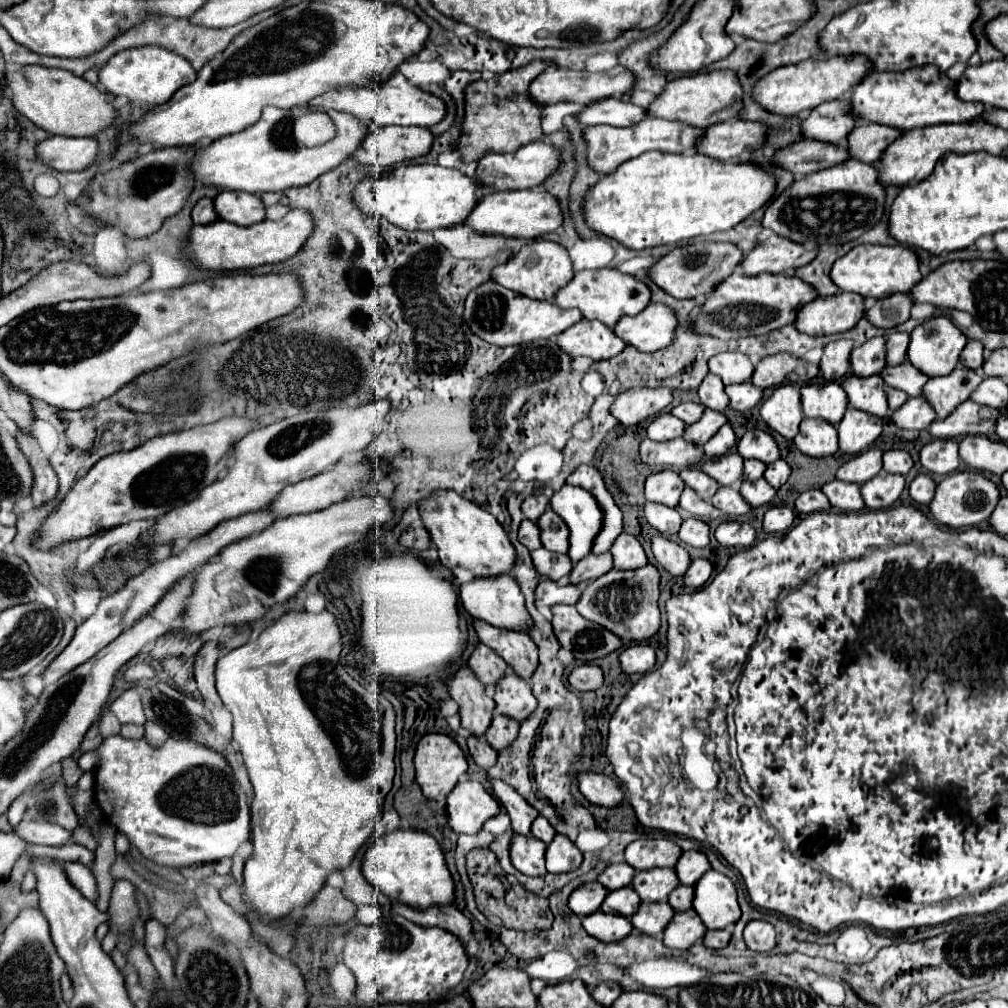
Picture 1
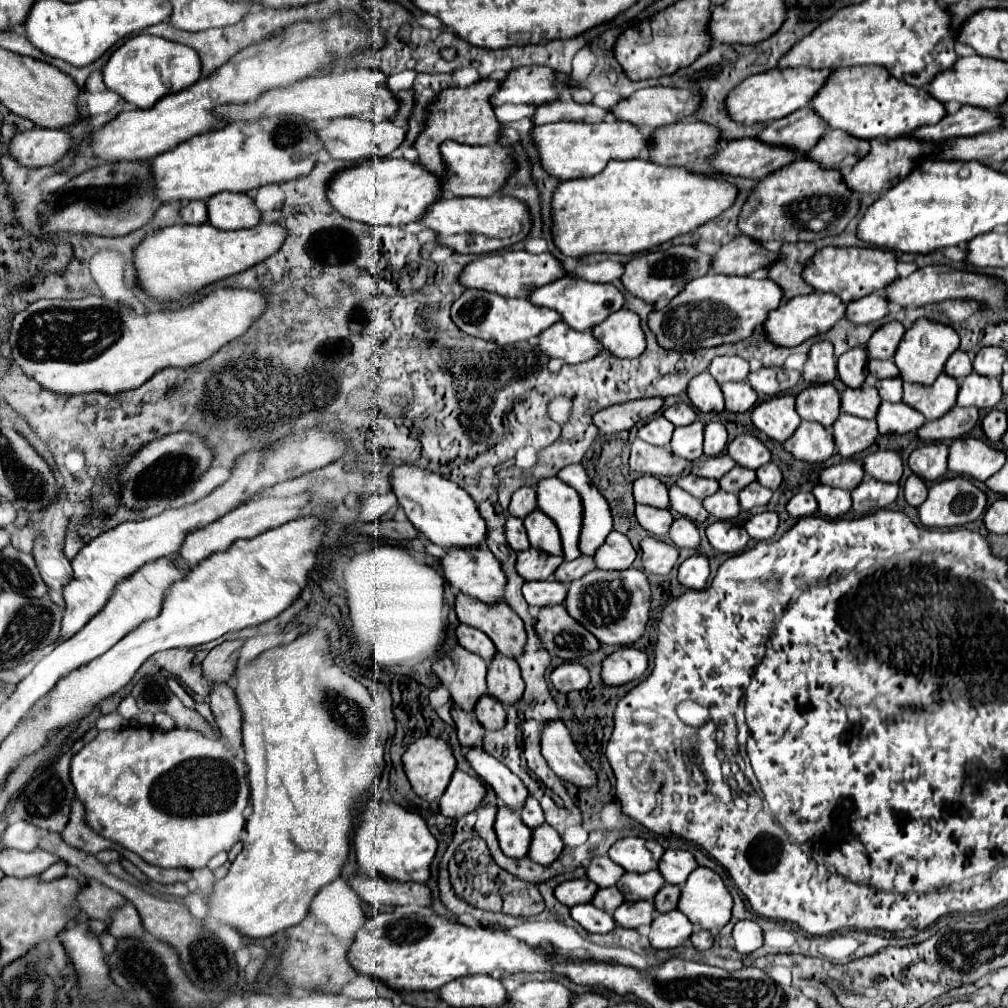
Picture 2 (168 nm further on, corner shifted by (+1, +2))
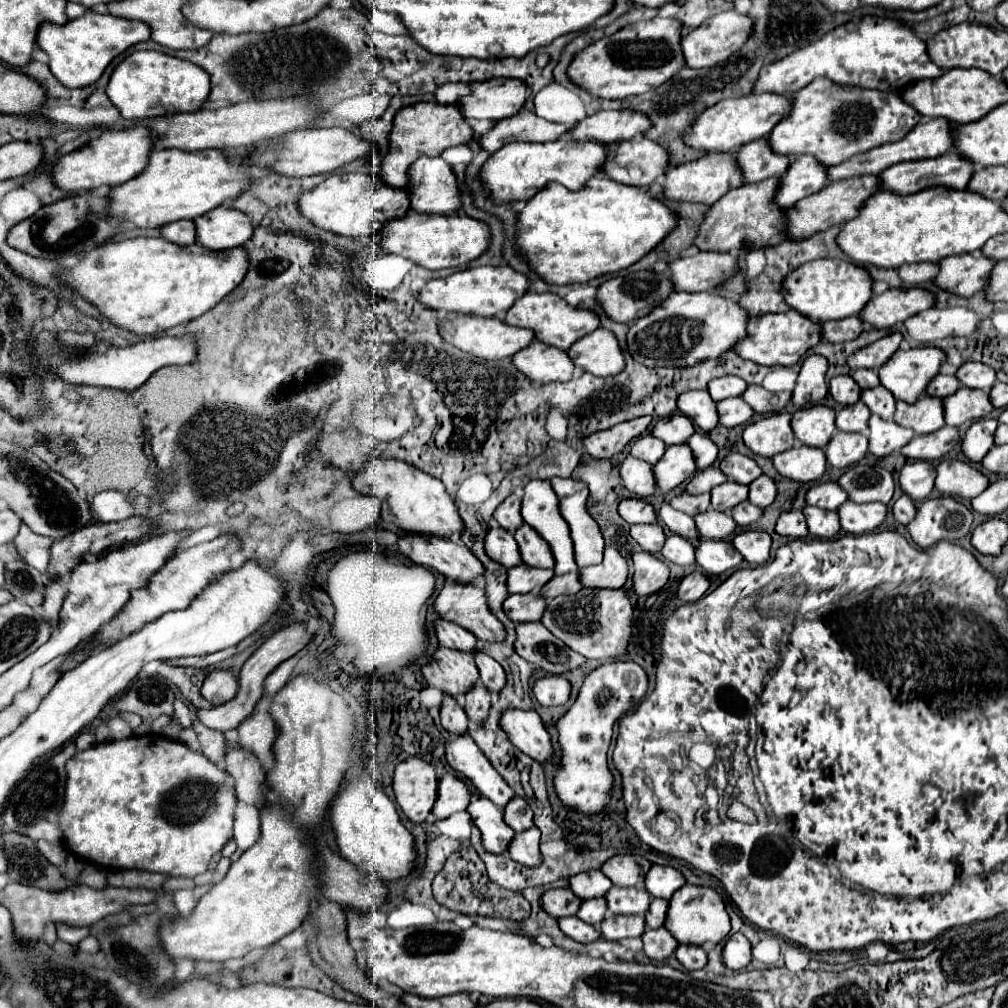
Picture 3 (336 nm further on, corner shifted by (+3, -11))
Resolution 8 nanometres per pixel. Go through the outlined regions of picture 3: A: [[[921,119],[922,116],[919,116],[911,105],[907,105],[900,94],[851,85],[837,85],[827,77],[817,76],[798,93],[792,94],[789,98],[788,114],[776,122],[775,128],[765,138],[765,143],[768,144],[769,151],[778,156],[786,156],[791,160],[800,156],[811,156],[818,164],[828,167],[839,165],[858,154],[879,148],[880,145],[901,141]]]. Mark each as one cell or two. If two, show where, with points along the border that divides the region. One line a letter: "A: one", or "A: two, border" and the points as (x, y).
A: one

